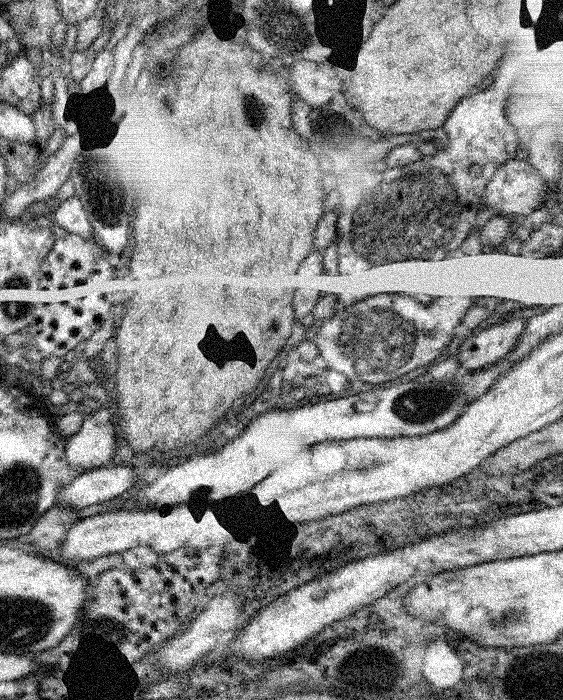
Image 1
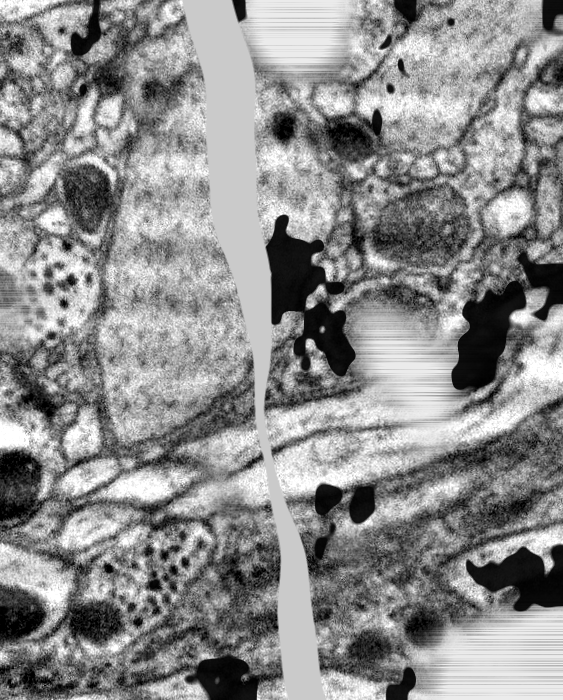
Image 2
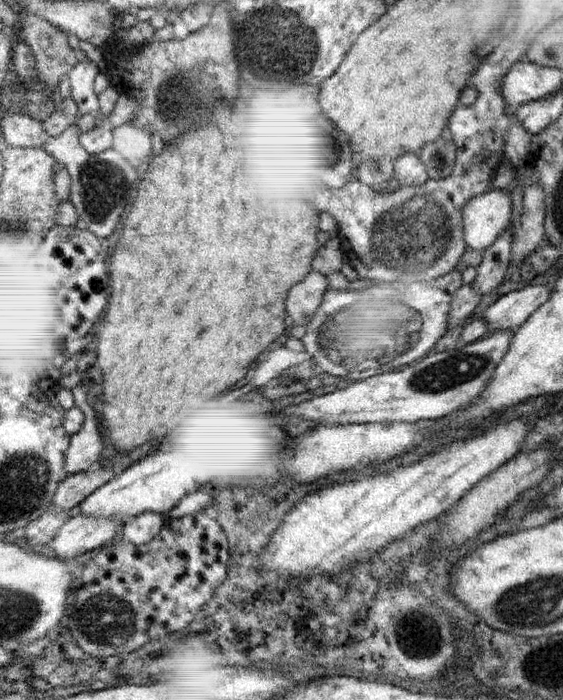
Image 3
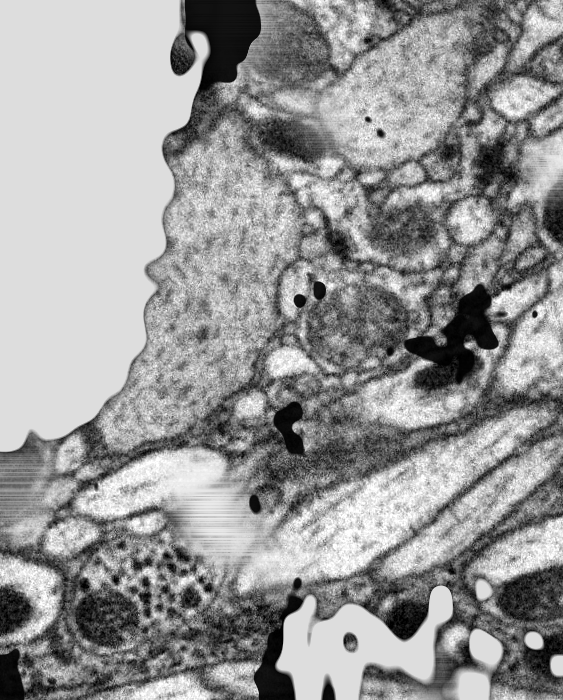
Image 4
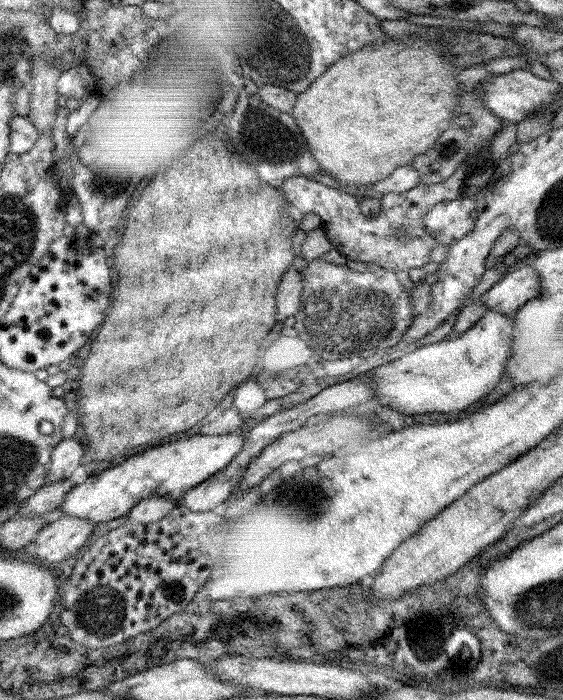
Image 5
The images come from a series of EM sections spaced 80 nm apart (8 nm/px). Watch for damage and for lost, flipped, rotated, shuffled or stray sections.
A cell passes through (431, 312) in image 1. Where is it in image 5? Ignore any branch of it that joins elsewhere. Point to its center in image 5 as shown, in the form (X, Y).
(351, 318)

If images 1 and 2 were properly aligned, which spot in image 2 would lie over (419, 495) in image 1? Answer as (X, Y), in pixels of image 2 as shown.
(445, 473)

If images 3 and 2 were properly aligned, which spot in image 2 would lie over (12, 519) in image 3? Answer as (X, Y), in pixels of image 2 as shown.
(1, 517)

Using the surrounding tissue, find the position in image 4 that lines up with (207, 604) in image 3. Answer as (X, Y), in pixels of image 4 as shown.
(203, 602)

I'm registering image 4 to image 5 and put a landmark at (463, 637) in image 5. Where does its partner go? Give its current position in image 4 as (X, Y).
(457, 627)

